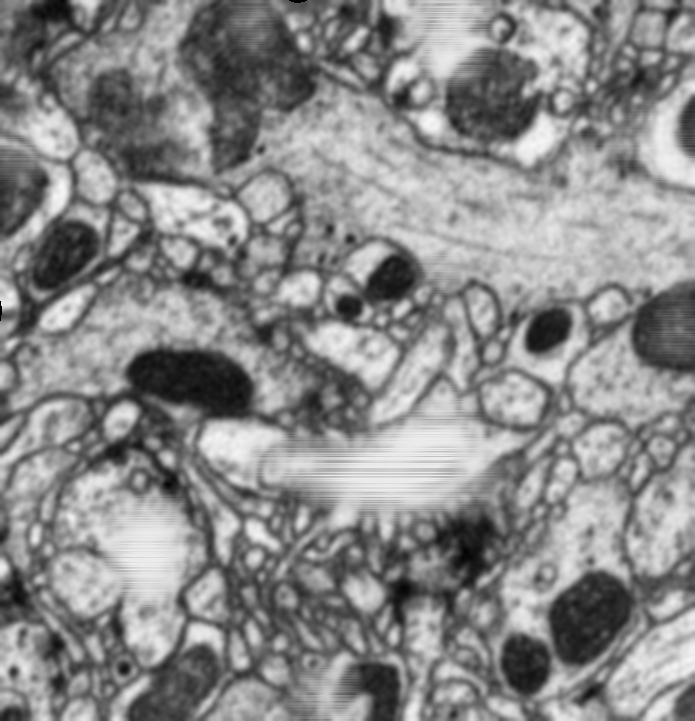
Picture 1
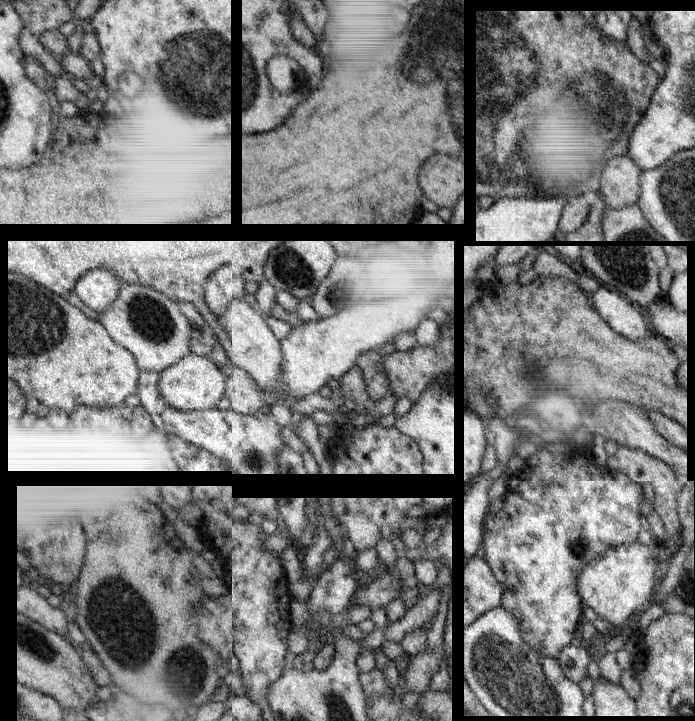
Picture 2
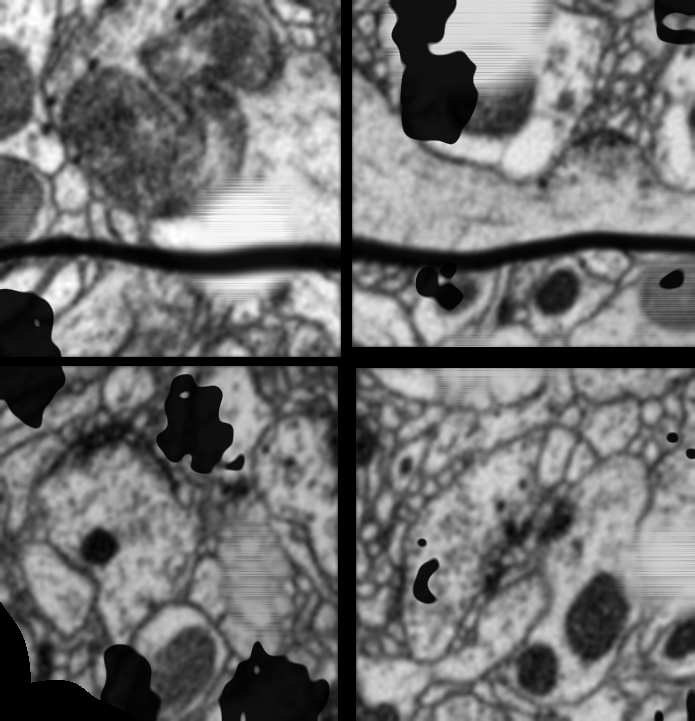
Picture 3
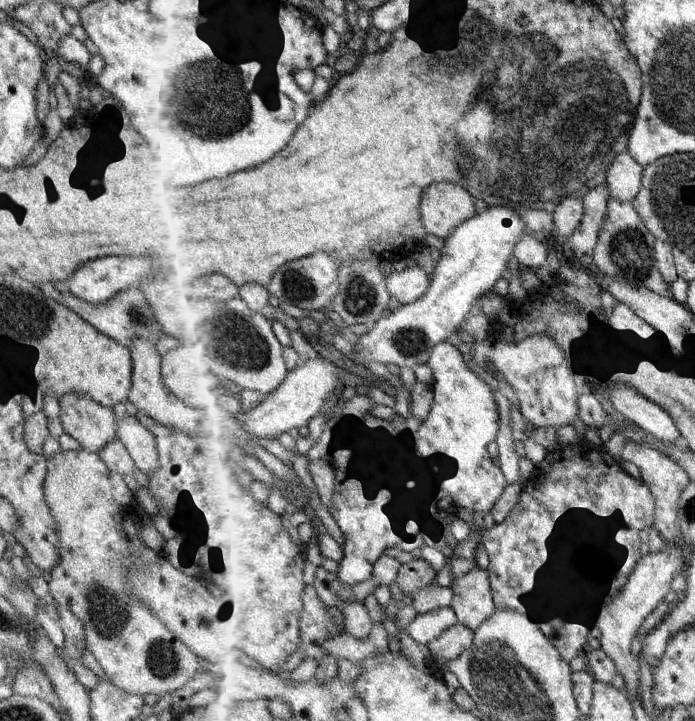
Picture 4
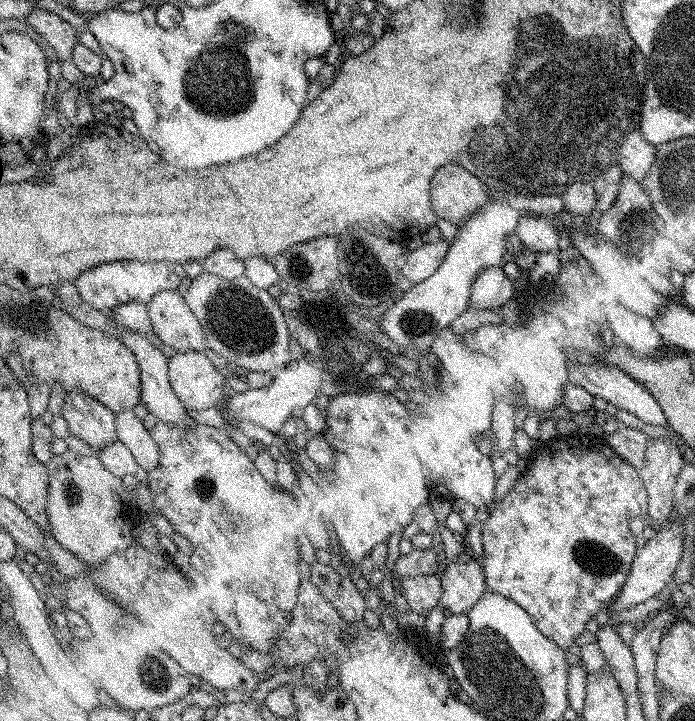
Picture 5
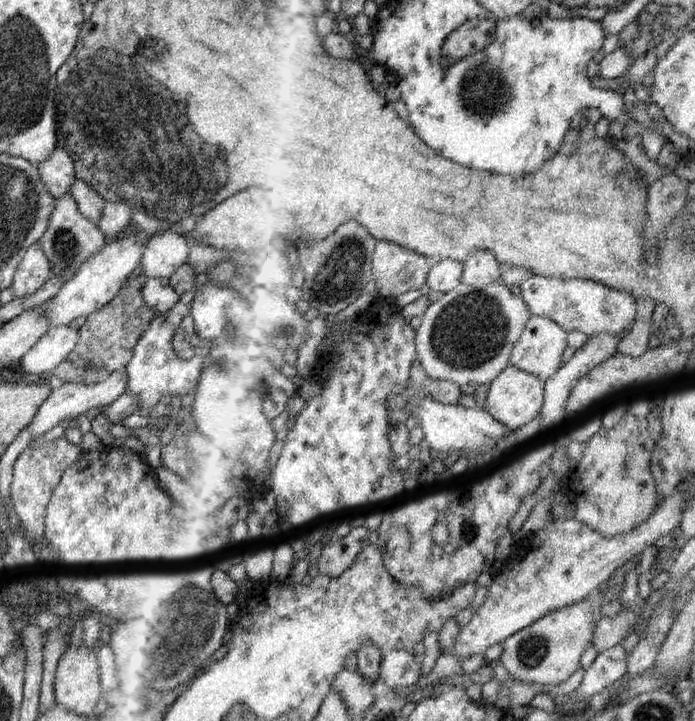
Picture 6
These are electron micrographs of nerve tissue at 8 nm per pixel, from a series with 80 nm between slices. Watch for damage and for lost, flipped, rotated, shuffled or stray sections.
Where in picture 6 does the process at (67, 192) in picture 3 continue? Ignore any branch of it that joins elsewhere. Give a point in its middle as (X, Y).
(57, 172)

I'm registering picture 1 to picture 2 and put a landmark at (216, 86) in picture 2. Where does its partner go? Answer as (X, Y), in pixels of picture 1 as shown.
(477, 102)

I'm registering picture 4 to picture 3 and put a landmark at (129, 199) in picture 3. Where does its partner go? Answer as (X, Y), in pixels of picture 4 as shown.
(560, 190)

